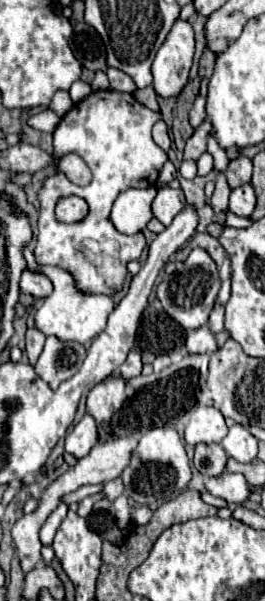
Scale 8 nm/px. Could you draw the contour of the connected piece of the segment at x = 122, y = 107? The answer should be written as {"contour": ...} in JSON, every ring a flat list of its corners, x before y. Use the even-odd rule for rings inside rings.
{"contour":[[93,91,91,95,87,95,83,101,79,101,57,125,53,137,55,137,55,155,63,155,69,151,75,151,83,157,83,161,89,165,89,169,93,171,93,181,87,187,79,187,75,183,71,183,65,175,61,173,53,173,51,177,47,177,43,189,39,191,39,199,41,199,41,211,39,211,39,235,37,235,37,247,35,247,35,259,41,265,53,265,53,267,61,267,67,269,75,281,77,287,81,291,91,291,91,293,107,293,113,295,117,291,117,283,113,285,113,267,117,265,125,265,127,261,133,261,141,255,141,251,145,249,145,236,142,232,134,235,121,235,111,219,111,205,115,203,117,195,129,187,151,187,157,181,157,175,167,159,167,153,153,141,151,137,151,127,155,125,155,121,161,119,161,113,155,113,151,109,147,109,145,105,141,105,133,93,119,93,119,91],[71,195,79,195,81,199,87,201,89,205,89,213,77,221,77,223,61,223,55,217,55,205,59,199,63,197,71,197]]}

